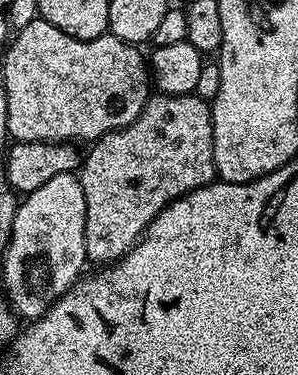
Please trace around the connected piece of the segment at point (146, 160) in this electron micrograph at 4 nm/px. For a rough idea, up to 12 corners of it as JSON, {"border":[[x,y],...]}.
{"border":[[151,94],[80,168],[86,257],[117,263],[215,182],[211,104]]}

